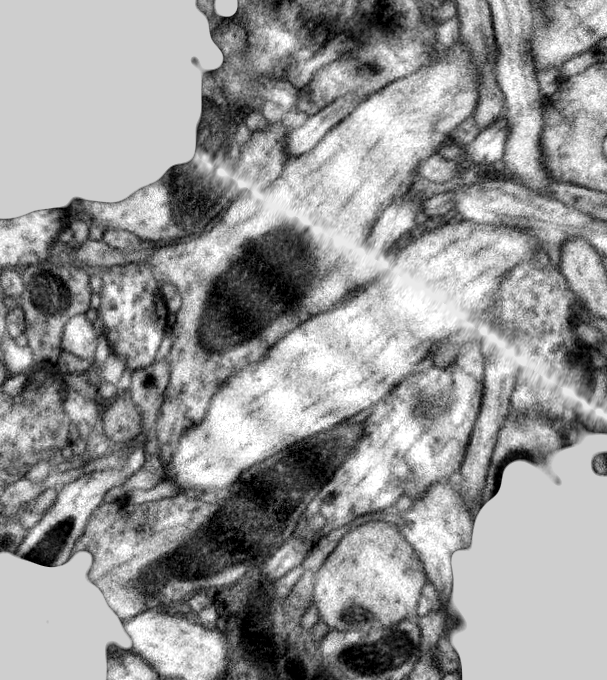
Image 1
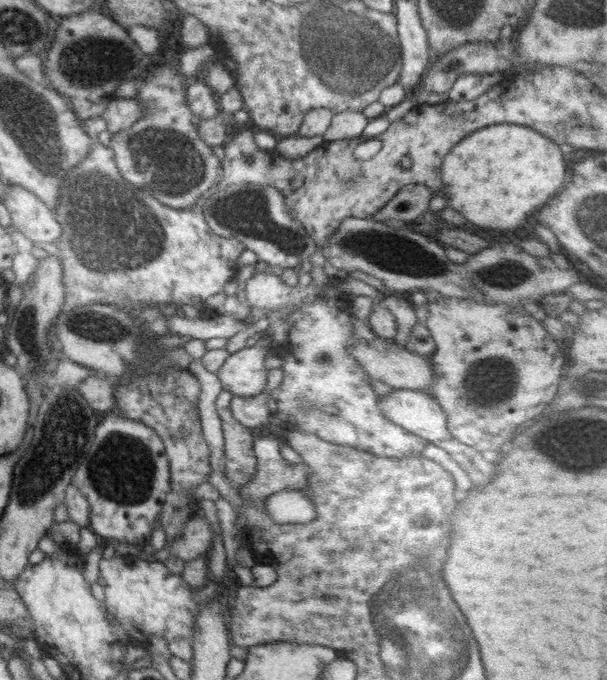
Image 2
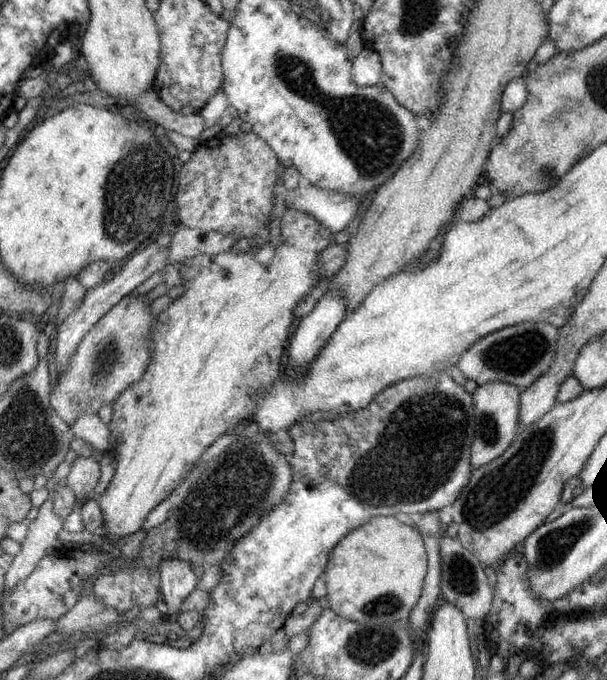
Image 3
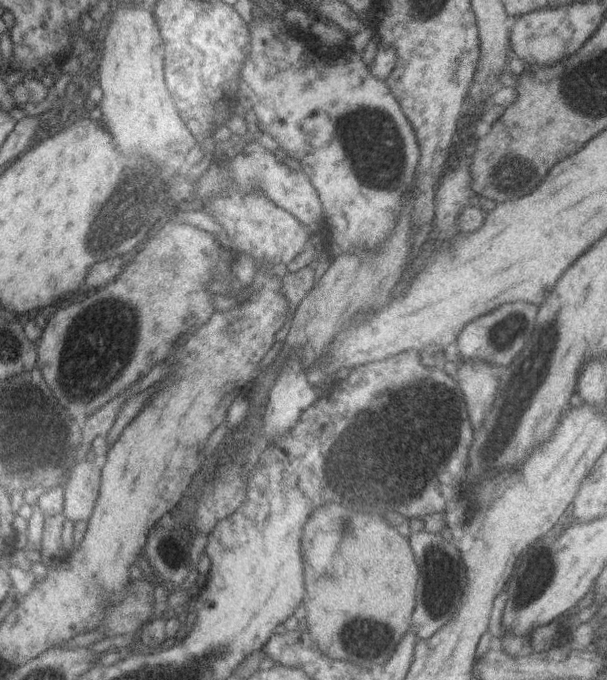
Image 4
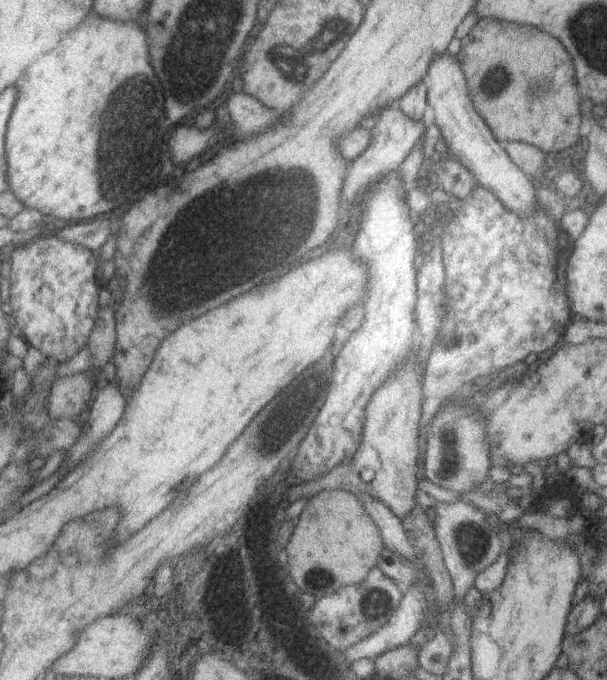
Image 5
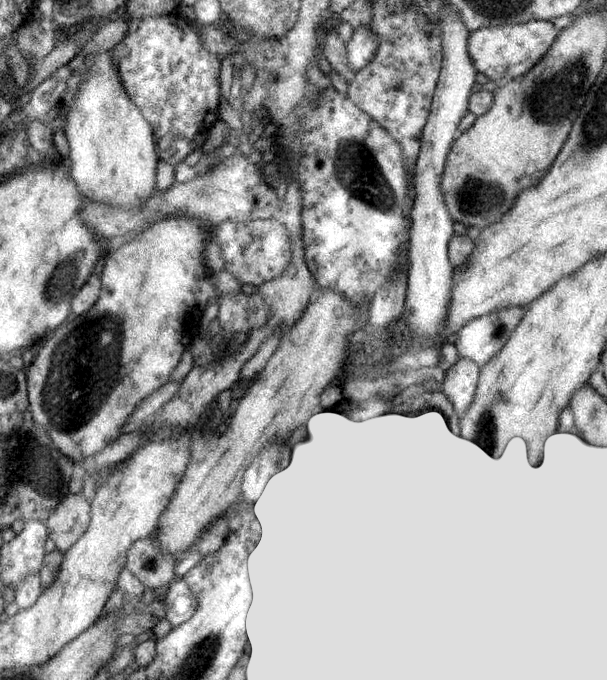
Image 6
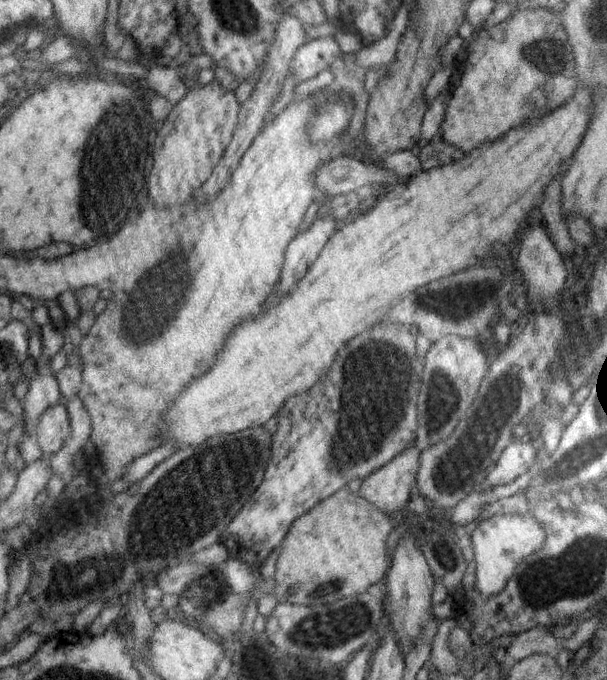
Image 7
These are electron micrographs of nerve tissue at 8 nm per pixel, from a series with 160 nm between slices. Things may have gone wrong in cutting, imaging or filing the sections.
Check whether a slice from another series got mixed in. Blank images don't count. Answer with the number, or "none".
2

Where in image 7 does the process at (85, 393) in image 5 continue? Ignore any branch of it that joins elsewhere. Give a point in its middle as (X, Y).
(53, 429)

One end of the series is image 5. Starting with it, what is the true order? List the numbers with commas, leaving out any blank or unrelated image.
5, 1, 7, 3, 4, 6

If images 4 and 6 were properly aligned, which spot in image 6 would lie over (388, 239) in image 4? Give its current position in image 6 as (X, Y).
(376, 245)

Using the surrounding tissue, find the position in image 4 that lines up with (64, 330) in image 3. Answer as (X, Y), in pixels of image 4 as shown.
(58, 316)

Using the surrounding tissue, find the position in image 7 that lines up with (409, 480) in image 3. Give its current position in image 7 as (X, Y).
(368, 446)

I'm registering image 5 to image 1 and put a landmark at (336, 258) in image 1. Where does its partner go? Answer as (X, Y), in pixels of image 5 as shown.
(261, 235)

